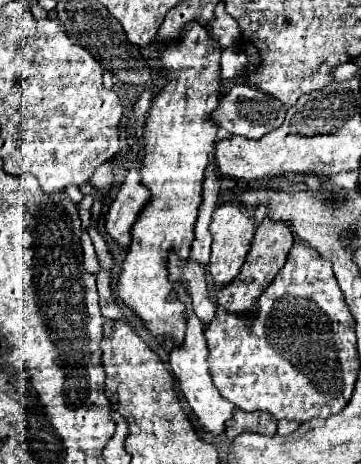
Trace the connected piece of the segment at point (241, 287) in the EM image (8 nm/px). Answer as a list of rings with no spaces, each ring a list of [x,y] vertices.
[[[265,217],[263,223],[255,231],[255,237],[251,241],[251,249],[249,249],[247,259],[245,259],[245,263],[241,267],[241,273],[227,287],[223,287],[217,293],[219,305],[225,307],[227,311],[233,311],[233,313],[247,313],[247,311],[251,311],[255,301],[259,299],[261,291],[269,285],[273,275],[279,273],[279,269],[283,267],[287,251],[293,247],[293,243],[295,243],[293,229],[287,223],[277,223],[277,221],[269,219],[269,217]]]

